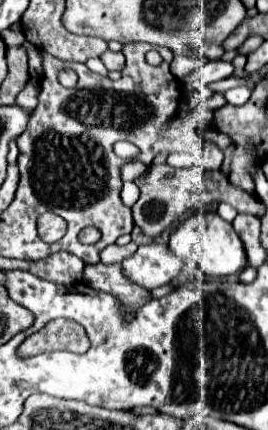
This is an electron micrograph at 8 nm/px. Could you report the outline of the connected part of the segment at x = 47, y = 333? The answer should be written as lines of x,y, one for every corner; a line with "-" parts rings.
54,319
48,321
44,329
36,331
28,337
28,345
18,347
20,357
54,351
54,349
68,349
76,353
84,353
88,349
88,337
84,329
68,319

